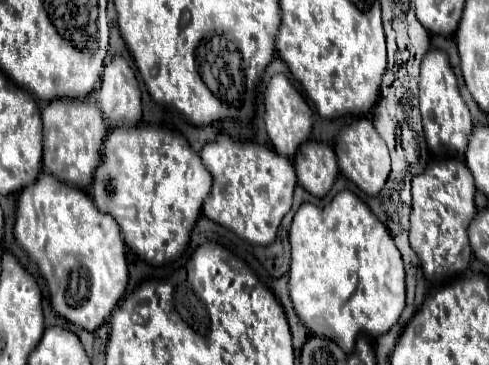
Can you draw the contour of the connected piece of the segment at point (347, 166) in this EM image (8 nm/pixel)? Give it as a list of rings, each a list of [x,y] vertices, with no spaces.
[[[356,119],[348,127],[344,127],[334,143],[334,151],[338,157],[340,171],[346,179],[354,181],[366,195],[380,193],[390,173],[390,155],[384,139],[376,133],[374,125],[368,119]]]

